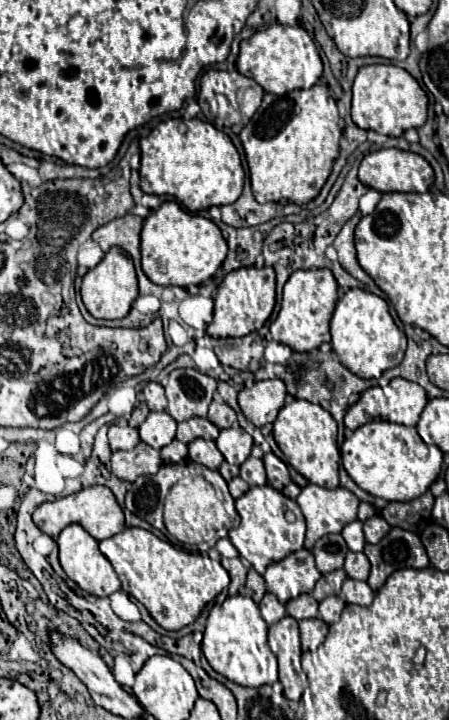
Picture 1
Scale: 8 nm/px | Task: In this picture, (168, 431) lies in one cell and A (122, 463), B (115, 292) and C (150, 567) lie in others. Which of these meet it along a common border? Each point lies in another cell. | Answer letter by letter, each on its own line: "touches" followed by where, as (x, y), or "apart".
A: touches (149, 445)
B: apart
C: apart

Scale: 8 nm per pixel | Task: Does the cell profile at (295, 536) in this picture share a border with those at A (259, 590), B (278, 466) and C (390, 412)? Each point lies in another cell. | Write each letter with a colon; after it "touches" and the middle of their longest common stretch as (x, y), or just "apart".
A: touches (256, 570)
B: touches (274, 486)
C: apart

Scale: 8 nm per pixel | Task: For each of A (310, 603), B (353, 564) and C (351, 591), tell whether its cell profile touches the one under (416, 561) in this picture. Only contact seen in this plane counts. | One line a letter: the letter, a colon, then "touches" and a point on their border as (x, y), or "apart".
A: apart
B: touches (369, 562)
C: touches (370, 586)

